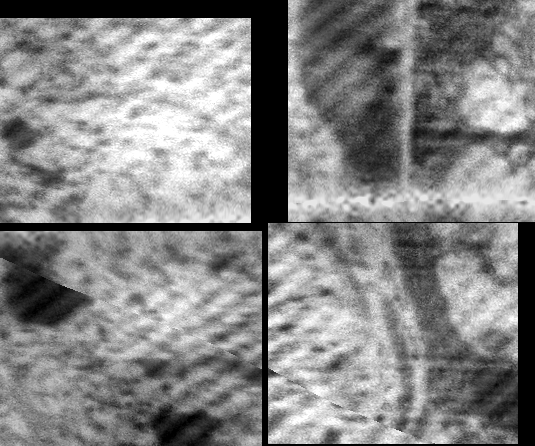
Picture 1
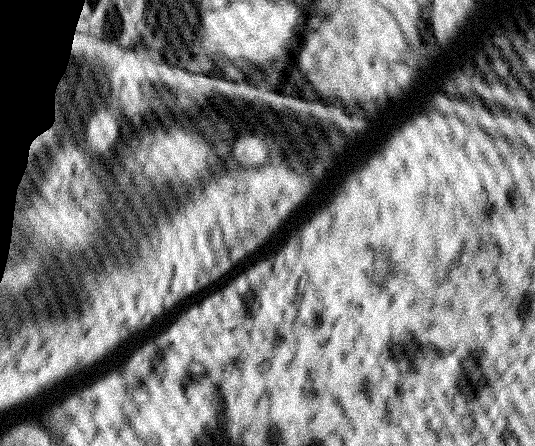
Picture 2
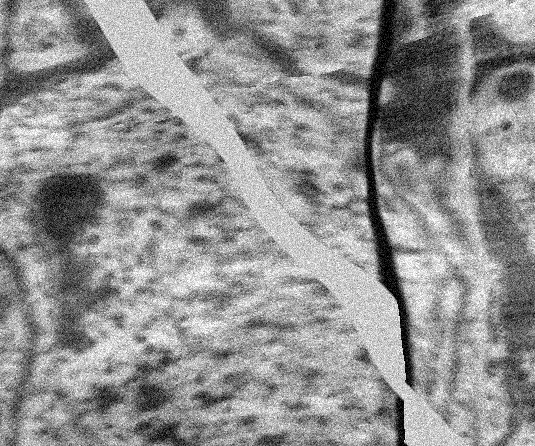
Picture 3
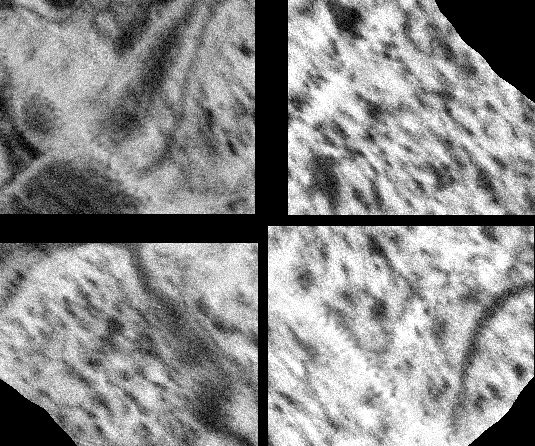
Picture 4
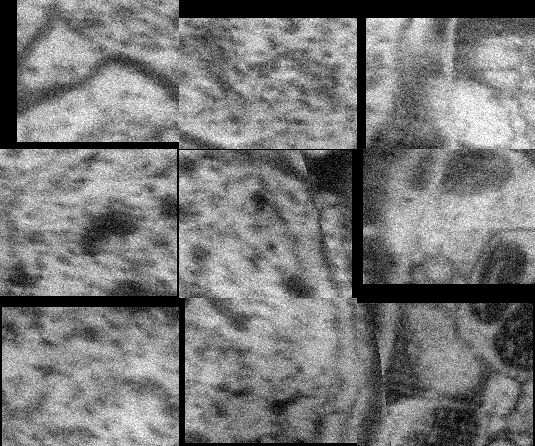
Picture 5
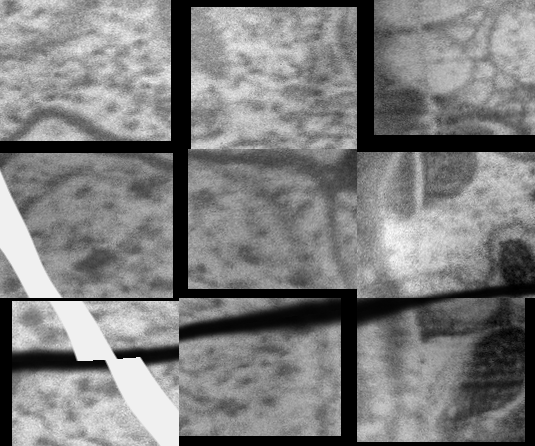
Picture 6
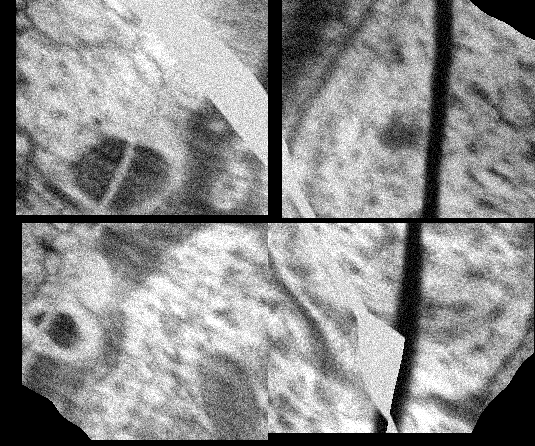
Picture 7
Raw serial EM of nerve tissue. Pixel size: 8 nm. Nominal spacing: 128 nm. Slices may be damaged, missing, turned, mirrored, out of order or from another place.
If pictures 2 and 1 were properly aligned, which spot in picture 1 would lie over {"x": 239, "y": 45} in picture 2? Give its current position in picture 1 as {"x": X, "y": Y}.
{"x": 459, "y": 92}

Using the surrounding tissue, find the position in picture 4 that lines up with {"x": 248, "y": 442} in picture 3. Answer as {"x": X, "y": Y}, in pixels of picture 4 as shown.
{"x": 469, "y": 89}

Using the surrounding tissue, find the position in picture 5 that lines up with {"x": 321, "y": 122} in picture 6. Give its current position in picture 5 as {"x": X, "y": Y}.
{"x": 321, "y": 127}

